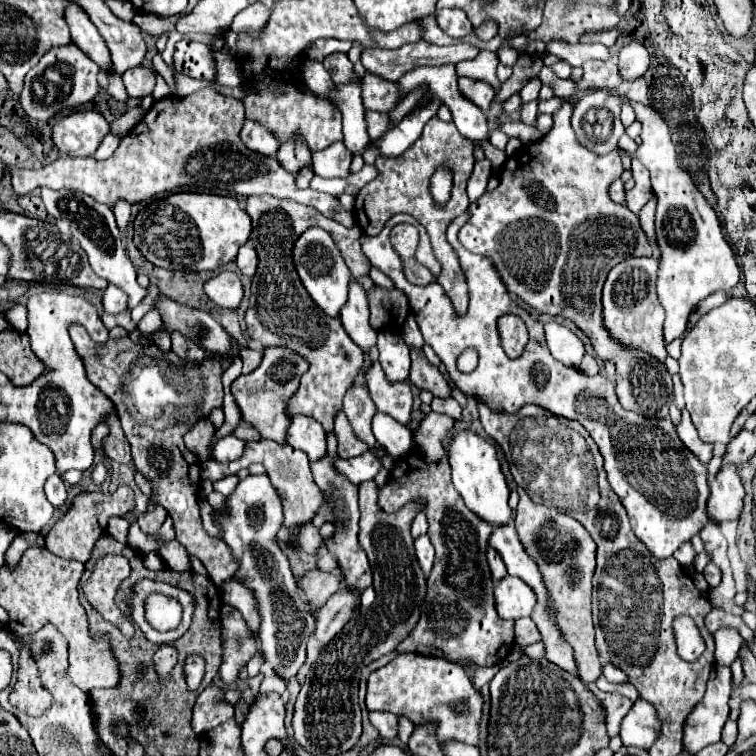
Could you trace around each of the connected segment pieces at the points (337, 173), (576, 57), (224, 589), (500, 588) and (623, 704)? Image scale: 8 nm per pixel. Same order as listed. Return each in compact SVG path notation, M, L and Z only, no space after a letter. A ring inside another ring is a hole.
M336 141L334 145L312 153L314 171L320 177L346 179L350 177L350 163L352 163L352 153L344 147L342 141L340 143Z
M550 41L546 43L546 51L568 61L572 67L580 67L588 59L608 59L610 53L600 43L578 43L566 45L566 41Z
M228 579L226 583L222 583L220 587L220 593L222 593L222 599L224 603L230 603L234 605L242 615L244 619L248 621L250 629L254 631L254 637L256 637L256 631L258 631L258 613L256 613L256 599L254 595L250 593L250 589L246 589L242 583L238 581L232 581Z
M508 575L494 587L494 601L502 619L516 621L520 617L530 617L536 605L536 595L522 579Z
M586 685L600 701L602 709L604 709L604 717L606 717L606 729L608 729L608 735L614 737L618 735L618 727L620 727L620 721L622 717L628 713L628 709L632 707L632 701L626 699L624 695L620 693L604 693L600 691L596 685Z

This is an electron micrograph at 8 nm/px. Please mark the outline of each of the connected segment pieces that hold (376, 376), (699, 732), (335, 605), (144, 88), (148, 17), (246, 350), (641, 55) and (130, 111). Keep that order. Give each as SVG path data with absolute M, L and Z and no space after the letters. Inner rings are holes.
M374 363L372 369L366 373L366 383L378 411L408 425L410 409L412 409L412 391L406 381L388 383L380 363Z
M726 666L714 667L708 677L708 689L686 717L682 751L696 755L702 747L720 741L724 723L728 721L728 699L732 691L732 673Z
M340 589L338 593L334 593L328 603L322 607L322 611L318 611L318 623L316 623L316 631L314 637L320 645L326 645L334 639L334 635L346 625L346 621L352 617L352 609L358 603L358 595L354 591L346 591Z
M132 67L128 69L124 75L124 87L128 91L128 97L134 97L134 99L142 99L144 95L150 95L154 85L156 85L156 75L152 69L148 67Z
M136 13L132 21L134 21L144 33L158 37L158 35L162 35L162 33L170 33L170 31L174 31L174 25L176 25L178 19L180 19L180 17L168 17L168 19L162 19L162 17L152 15L152 13Z
M242 347L240 349L240 357L244 359L244 367L242 367L242 373L244 375L246 373L252 373L260 365L260 361L262 361L262 353L260 351L254 351L250 347Z
M632 41L632 43L628 43L626 47L620 49L618 73L620 73L622 79L634 81L634 79L642 77L646 73L648 65L650 65L650 55L648 55L648 49L642 43Z
M138 106L128 108L124 114L110 124L110 131L118 134L122 140L144 115L144 111Z

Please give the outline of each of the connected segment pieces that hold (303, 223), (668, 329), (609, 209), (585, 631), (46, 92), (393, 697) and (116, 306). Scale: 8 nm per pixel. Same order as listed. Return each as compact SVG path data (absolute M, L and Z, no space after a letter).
M266 195L248 197L246 213L252 219L250 239L254 241L254 249L258 253L258 273L252 277L248 309L244 315L248 335L254 341L258 341L264 349L286 347L306 357L310 367L302 375L300 387L294 393L294 397L290 397L286 411L290 417L296 415L314 417L316 421L322 423L326 433L332 433L334 417L342 409L346 389L350 389L350 385L354 383L356 375L364 365L364 351L358 345L354 345L354 341L350 341L342 325L336 319L330 319L306 293L294 269L292 249L296 237L300 237L302 231L310 227L322 227L334 237L348 269L352 271L352 277L368 275L370 261L366 261L366 255L360 249L362 229L358 225L354 225L354 229L338 225L336 221L330 221L328 217L318 213L314 207L306 207L294 201L280 201Z
M630 101L630 105L636 113L636 119L642 123L642 133L640 133L642 143L634 153L629 153L629 156L638 159L650 171L652 191L658 199L658 207L656 207L656 243L658 243L658 249L660 249L658 301L666 309L664 341L670 343L686 331L688 315L692 313L692 309L702 299L706 299L708 295L712 295L716 291L730 291L740 281L740 267L734 259L734 253L732 253L728 241L724 239L724 233L722 233L722 227L720 227L720 221L718 221L714 209L706 203L704 195L698 191L698 187L694 185L688 171L678 165L678 157L676 151L674 151L674 145L672 145L672 139L670 139L670 129L668 129L666 121L658 113L654 113L652 109L648 109L640 103Z
M566 101L556 113L552 113L554 125L550 133L546 133L542 141L530 143L516 155L516 159L520 159L528 151L528 163L516 165L514 169L504 169L500 173L500 185L470 203L470 221L466 221L466 225L460 229L458 241L470 253L490 257L512 295L520 297L526 305L540 313L560 315L574 321L586 333L594 351L602 353L604 361L612 361L616 365L616 395L624 409L636 411L644 417L662 419L668 417L670 403L674 401L672 375L664 363L660 363L656 357L650 357L650 353L642 353L642 349L630 351L626 345L610 337L610 331L604 327L600 301L608 271L628 257L652 257L652 247L638 223L638 217L628 207L616 205L608 195L608 187L624 171L618 151L598 157L584 149L576 141L570 125L572 111L574 103Z
M518 489L520 503L516 515L516 531L526 553L538 563L546 587L550 589L550 597L554 607L558 609L558 625L574 647L574 659L578 663L578 671L582 681L592 683L602 675L602 663L598 651L594 647L594 627L592 627L592 611L590 611L590 595L592 595L592 575L596 569L596 545L588 531L566 513L558 509L550 509L544 505L532 503L526 491Z
M74 43L54 47L44 53L44 57L34 69L30 69L30 73L26 73L20 103L32 119L48 121L58 113L70 111L86 101L92 101L98 93L98 73L98 65L94 65L94 61L90 61L90 57L86 57L86 53L82 53L82 49L78 49Z
M400 653L388 665L376 669L368 677L366 691L368 711L390 711L406 715L412 723L438 723L438 743L458 739L468 745L478 745L478 723L482 711L482 697L468 681L458 663L424 653Z
M108 285L102 297L104 311L110 314L118 314L127 307L127 295L124 295L116 285Z

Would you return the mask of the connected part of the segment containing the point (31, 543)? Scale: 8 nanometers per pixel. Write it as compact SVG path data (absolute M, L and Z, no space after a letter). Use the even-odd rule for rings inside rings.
M18 533L16 539L12 541L10 549L6 551L6 563L16 565L28 547L40 547L42 549L44 547L44 535L42 533Z

